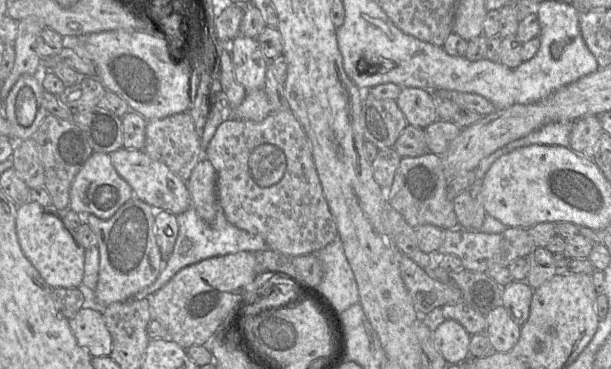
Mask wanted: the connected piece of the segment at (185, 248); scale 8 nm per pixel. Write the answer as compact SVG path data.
M193 204L183 213L177 215L179 226L178 236L172 253L164 261L163 268L156 280L138 292L133 299L144 299L161 289L173 276L186 266L198 263L211 257L224 256L238 252L251 252L271 250L260 235L251 234L229 223L221 208L218 207L213 223L203 221Z

